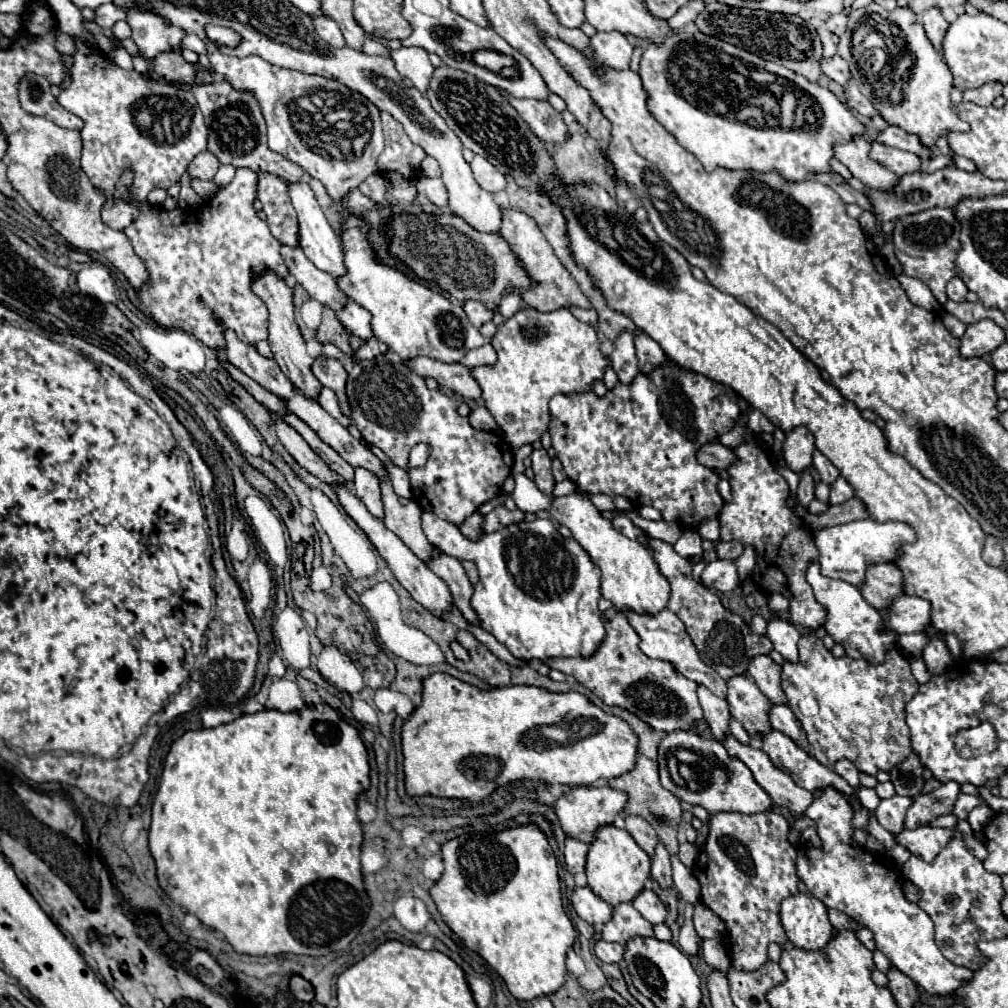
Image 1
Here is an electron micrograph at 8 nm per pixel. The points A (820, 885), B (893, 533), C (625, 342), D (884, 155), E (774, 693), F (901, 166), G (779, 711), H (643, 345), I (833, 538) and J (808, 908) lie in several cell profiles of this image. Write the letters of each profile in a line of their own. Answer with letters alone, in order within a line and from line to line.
A
B I
C
D F
E
G
H
J

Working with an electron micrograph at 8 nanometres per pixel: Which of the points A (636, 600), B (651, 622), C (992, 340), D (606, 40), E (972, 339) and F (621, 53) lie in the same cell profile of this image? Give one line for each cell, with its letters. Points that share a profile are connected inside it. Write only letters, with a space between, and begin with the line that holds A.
A
B
C E
D F

